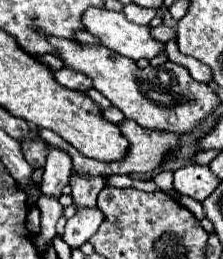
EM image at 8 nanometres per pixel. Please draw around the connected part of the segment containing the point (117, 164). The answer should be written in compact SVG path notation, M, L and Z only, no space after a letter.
M125 119L123 125L119 125L121 133L129 139L129 153L123 161L113 161L113 163L101 163L101 161L93 161L93 159L87 159L83 155L79 155L77 149L73 149L71 145L67 147L65 141L61 137L57 137L53 131L49 129L39 129L41 131L41 137L47 141L47 143L53 143L53 145L59 145L61 149L67 149L67 153L71 153L71 159L73 159L73 173L99 173L99 175L129 175L129 173L151 173L155 169L159 169L159 165L165 161L167 153L169 151L175 151L179 149L179 137L175 133L159 133L159 131L151 131L151 129L145 129L141 125L137 125L135 121L129 121Z

